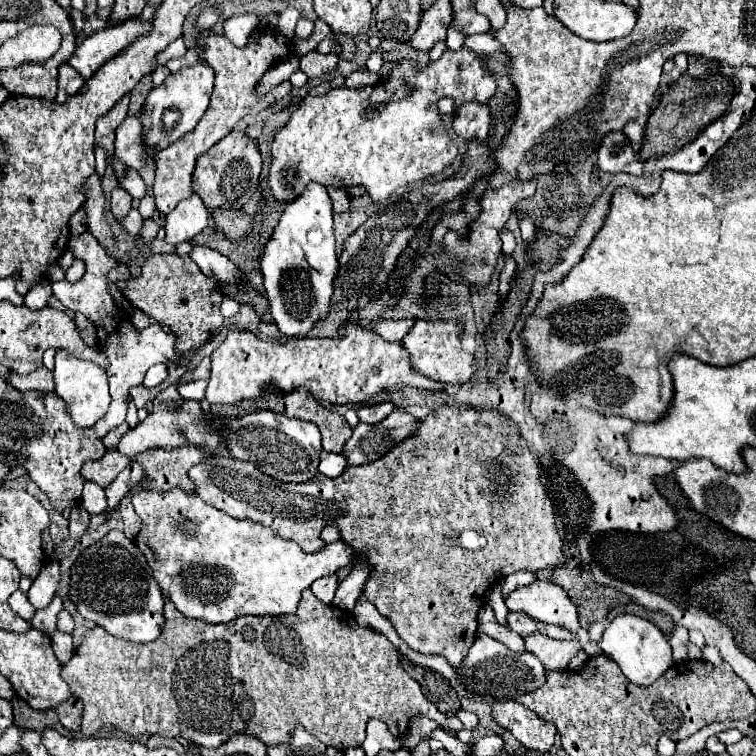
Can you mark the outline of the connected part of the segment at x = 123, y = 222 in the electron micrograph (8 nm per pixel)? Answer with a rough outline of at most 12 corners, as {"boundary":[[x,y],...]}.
{"boundary":[[135,208],[117,220],[127,234],[139,234],[141,214]]}

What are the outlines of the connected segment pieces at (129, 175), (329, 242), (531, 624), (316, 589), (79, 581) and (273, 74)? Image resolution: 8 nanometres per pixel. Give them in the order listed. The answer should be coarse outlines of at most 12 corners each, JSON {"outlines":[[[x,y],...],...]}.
{"outlines":[[[132,168],[116,177],[118,185],[125,188],[134,199],[146,195],[146,185]],[[311,182],[261,258],[289,338],[327,314],[337,268],[331,198]],[[509,612],[507,626],[521,638],[537,632],[525,612]],[[337,576],[319,578],[311,590],[321,602],[331,604]],[[121,530],[81,552],[69,596],[117,638],[153,642],[161,588]],[[289,54],[263,74],[255,86],[257,96],[289,80],[299,70],[299,58]]]}

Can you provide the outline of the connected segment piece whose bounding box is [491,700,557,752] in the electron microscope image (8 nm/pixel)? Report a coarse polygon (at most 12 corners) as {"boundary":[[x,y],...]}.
{"boundary":[[515,700],[495,702],[491,716],[527,750],[547,752],[557,734]]}

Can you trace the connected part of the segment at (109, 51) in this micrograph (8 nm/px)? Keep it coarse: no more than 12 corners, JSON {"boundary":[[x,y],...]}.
{"boundary":[[127,18],[77,46],[69,64],[89,78],[109,58],[151,32],[153,20]]}

